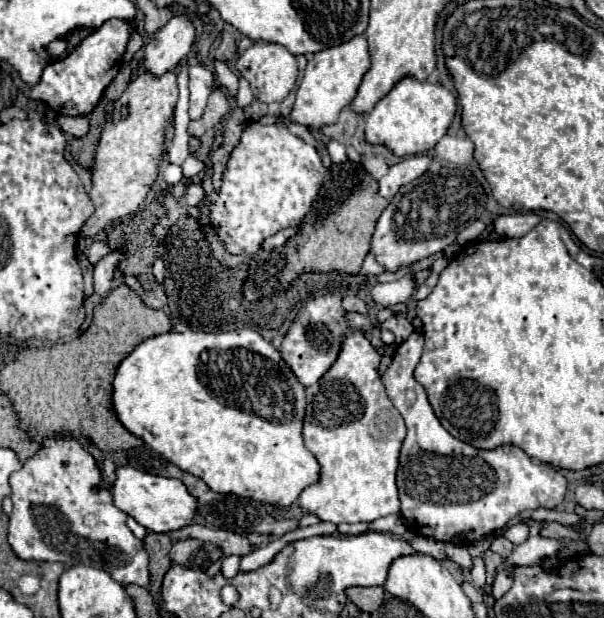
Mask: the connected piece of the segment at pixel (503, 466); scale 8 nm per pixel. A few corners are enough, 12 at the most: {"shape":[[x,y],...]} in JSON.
{"shape":[[413,332],[381,376],[405,420],[405,526],[477,538],[555,508],[567,478],[521,448],[453,438],[413,378]]}

